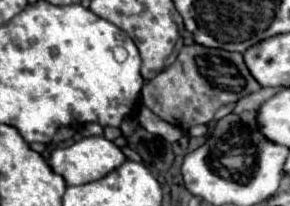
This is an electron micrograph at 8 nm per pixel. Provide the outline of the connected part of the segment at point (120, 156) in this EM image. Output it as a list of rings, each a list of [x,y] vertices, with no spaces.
[[[90,136],[66,148],[56,148],[48,158],[48,164],[68,186],[82,186],[100,180],[124,162],[124,152],[104,136]]]

